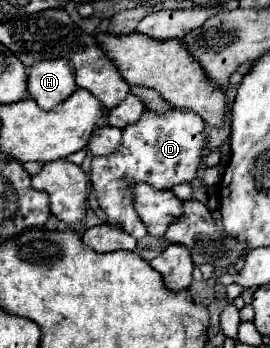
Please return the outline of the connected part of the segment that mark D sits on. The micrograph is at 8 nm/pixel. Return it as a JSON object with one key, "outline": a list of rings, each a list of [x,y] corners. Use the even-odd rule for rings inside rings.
{"outline":[[[146,110],[144,118],[140,118],[136,126],[124,128],[122,146],[116,154],[92,160],[90,182],[96,192],[98,206],[106,214],[108,226],[120,228],[136,240],[144,238],[146,226],[138,220],[132,208],[132,198],[126,192],[128,184],[146,182],[158,190],[168,190],[174,184],[190,182],[198,170],[204,148],[204,120],[198,114],[190,110],[174,110],[158,116],[152,110]]]}

